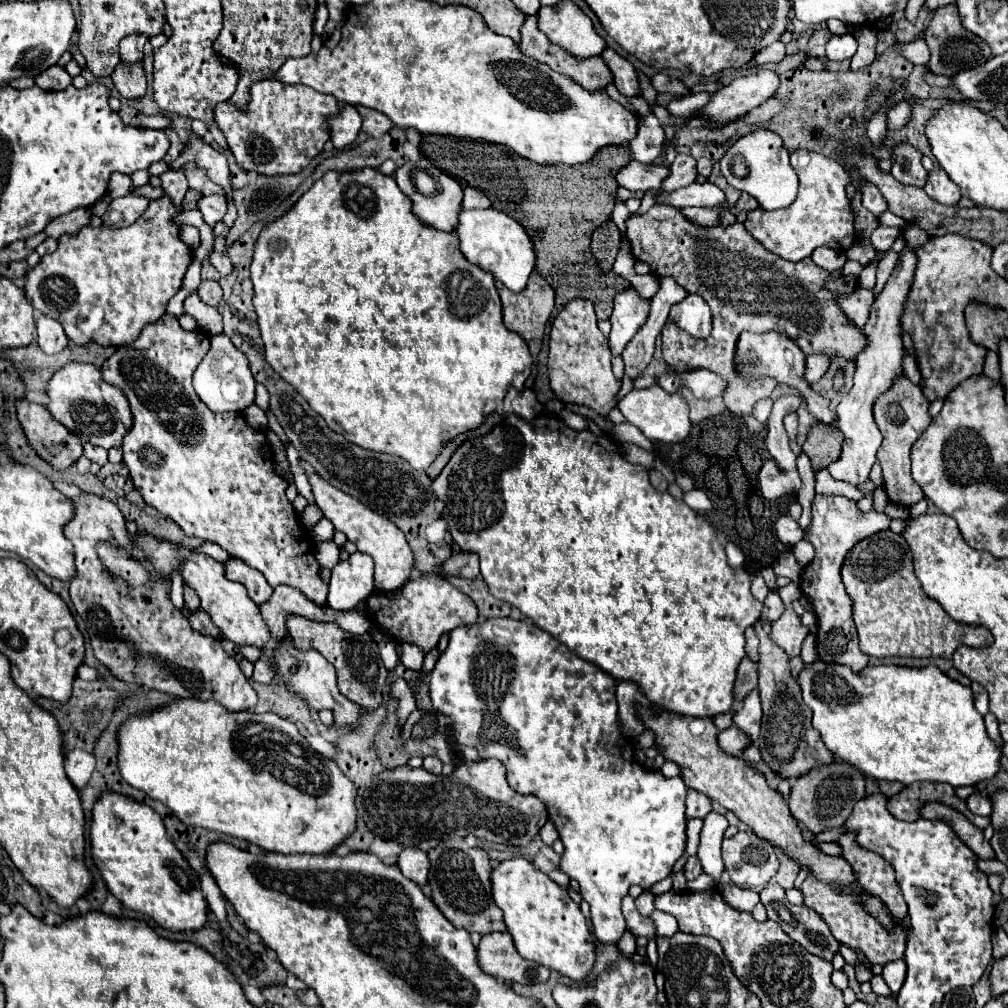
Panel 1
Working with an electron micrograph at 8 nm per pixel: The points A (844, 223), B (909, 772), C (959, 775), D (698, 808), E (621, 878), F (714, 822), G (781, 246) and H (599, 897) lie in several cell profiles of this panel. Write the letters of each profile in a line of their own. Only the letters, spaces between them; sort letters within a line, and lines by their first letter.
A G
B C
D
E H
F

